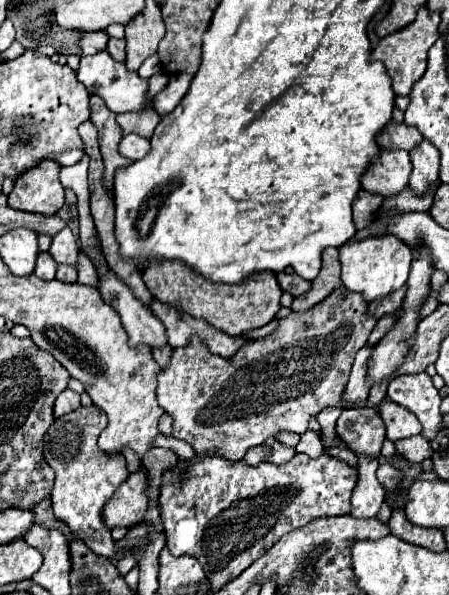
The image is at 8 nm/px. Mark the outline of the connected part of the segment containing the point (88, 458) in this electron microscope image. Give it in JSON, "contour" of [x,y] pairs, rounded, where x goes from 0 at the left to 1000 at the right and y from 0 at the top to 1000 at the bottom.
{"contour":[[[203,681],[176,684],[145,701],[118,708],[96,734],[96,768],[122,792],[122,818],[114,825],[118,862],[131,876],[149,879],[154,889],[189,909],[189,916],[229,936],[256,936],[256,913],[247,892],[234,886],[225,859],[247,839],[252,825],[283,805],[278,768],[256,768],[256,761],[229,761],[216,751],[220,728],[238,718],[238,697]]]}

